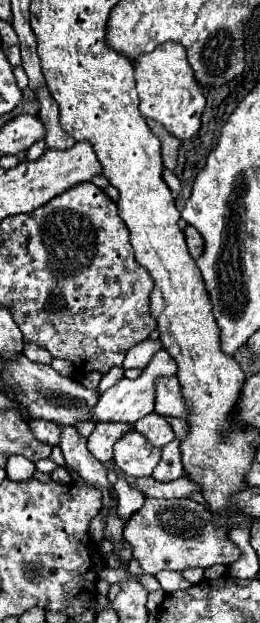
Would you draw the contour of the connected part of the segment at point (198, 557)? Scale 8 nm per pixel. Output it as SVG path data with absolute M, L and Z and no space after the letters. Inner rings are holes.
M146 499L144 507L138 513L134 513L130 517L128 525L124 527L124 539L132 545L134 559L138 559L140 567L148 575L156 575L162 569L182 571L186 567L206 569L206 567L212 567L212 565L218 565L218 563L232 565L242 555L238 545L230 541L228 531L220 531L220 527L216 527L212 523L212 513L202 503L196 503L192 499Z

